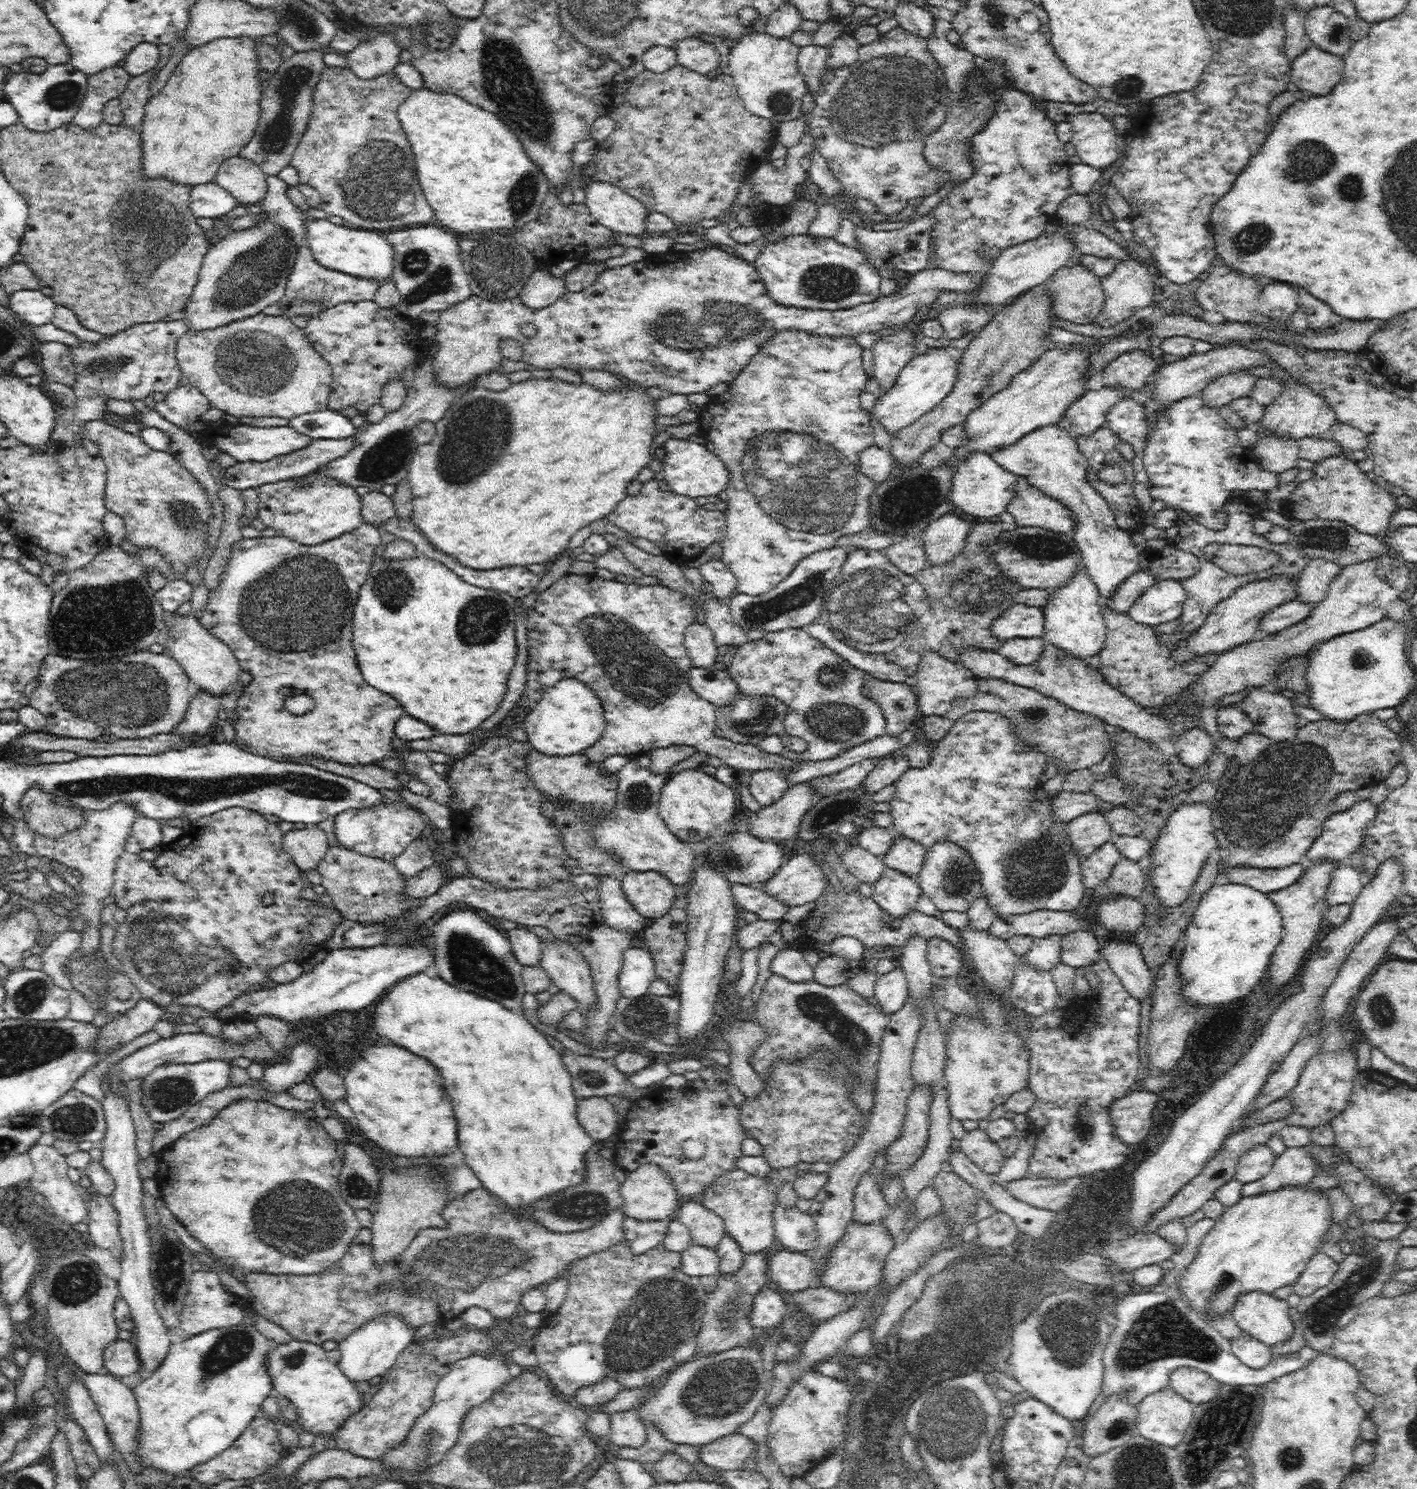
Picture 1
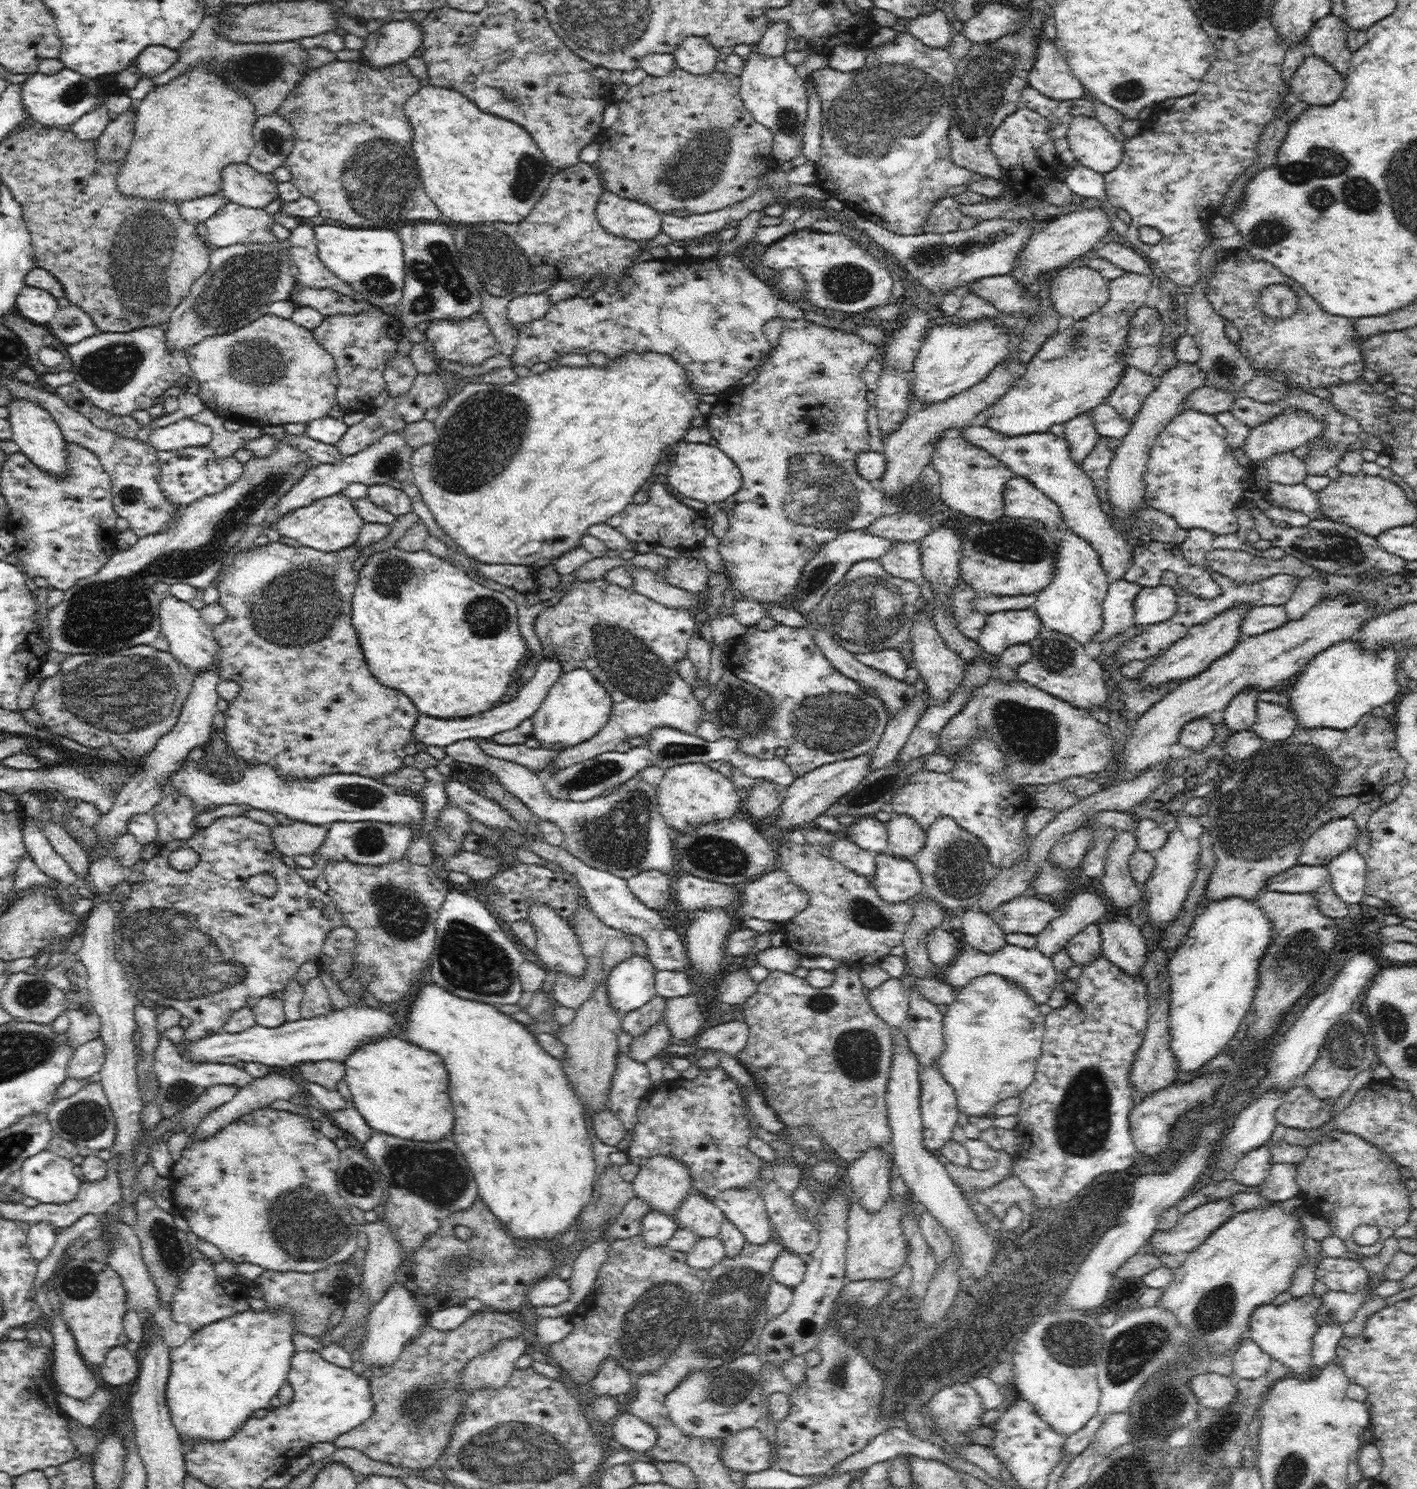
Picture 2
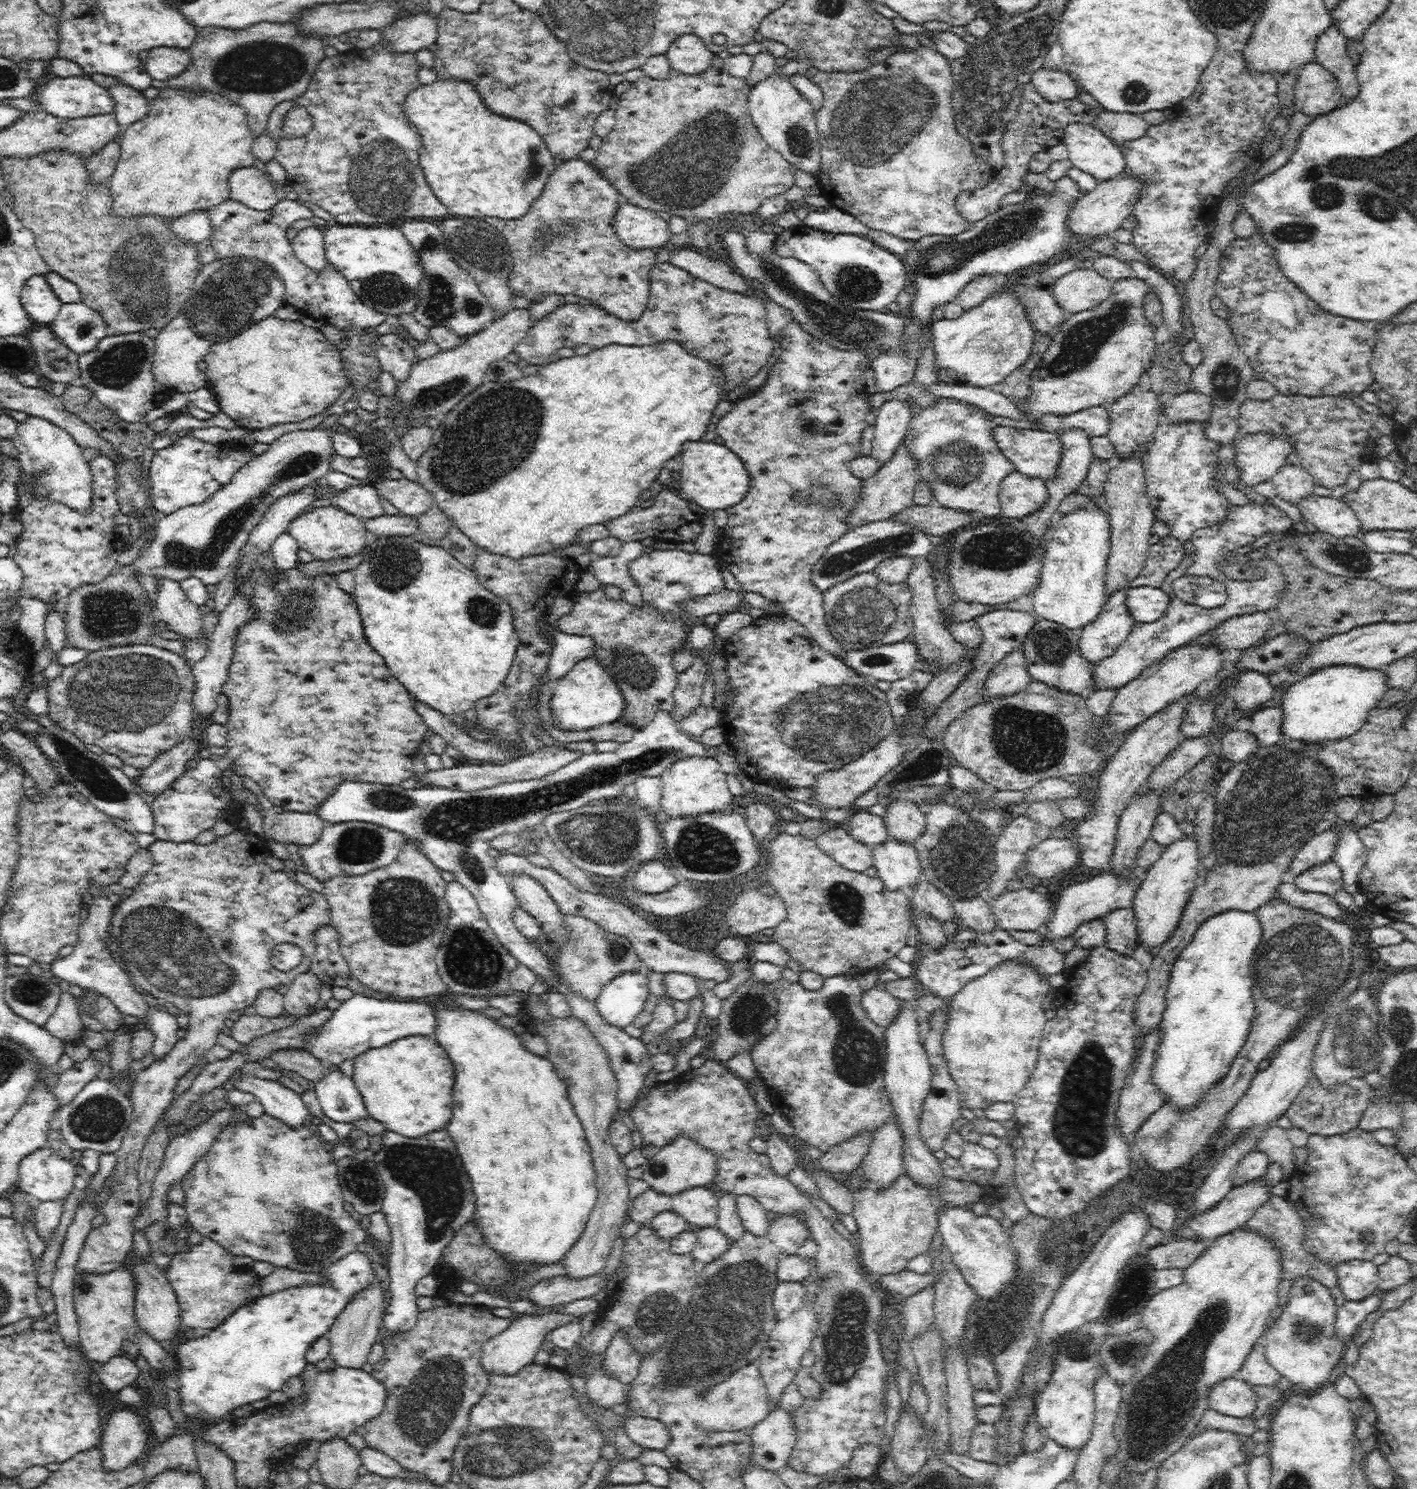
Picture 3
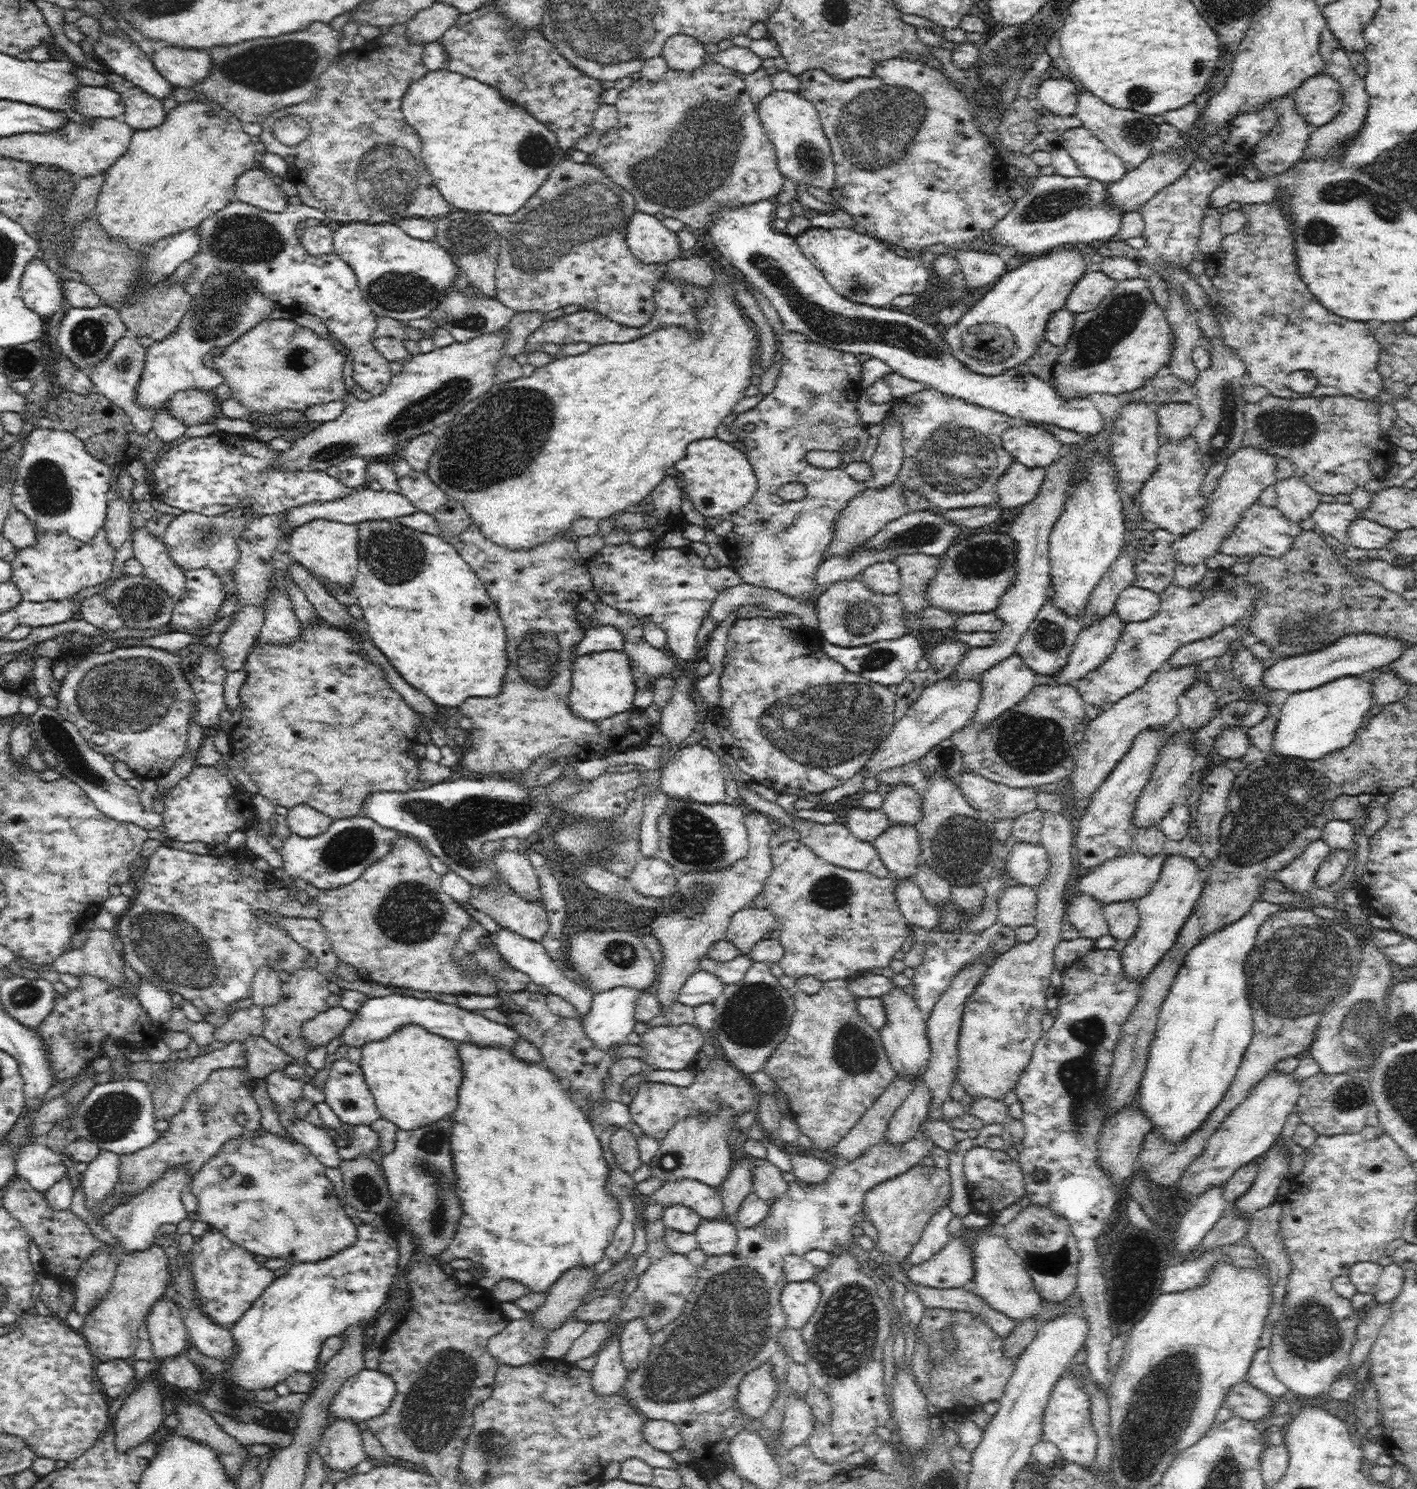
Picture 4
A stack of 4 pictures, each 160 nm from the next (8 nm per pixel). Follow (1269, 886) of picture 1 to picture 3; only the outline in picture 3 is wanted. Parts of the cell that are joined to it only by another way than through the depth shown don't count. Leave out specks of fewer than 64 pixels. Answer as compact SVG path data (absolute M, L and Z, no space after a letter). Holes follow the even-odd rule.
M1328 860L1302 872L1302 875L1295 878L1294 884L1304 892L1335 896L1344 887L1344 880L1340 866Z

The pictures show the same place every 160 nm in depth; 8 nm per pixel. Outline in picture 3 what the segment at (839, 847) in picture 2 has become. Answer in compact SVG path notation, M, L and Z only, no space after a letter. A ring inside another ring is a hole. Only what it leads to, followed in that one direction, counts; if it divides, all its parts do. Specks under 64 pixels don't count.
M840 827L824 831L815 842L822 852L847 870L864 873L873 866L872 848L857 842Z

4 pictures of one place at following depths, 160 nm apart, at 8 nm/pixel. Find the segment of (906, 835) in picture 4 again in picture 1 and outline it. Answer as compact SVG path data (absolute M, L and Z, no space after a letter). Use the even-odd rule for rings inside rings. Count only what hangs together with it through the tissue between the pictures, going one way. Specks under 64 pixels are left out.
M896 870L887 871L876 886L872 898L890 916L904 918L916 910L921 889L918 884Z

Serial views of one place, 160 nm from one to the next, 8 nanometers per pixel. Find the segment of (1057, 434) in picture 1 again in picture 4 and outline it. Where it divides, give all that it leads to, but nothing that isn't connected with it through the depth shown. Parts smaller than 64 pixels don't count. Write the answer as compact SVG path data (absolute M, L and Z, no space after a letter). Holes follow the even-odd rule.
M1030 424L1008 428L1001 440L1003 448L1028 468L1048 468L1062 456L1065 448L1047 428Z

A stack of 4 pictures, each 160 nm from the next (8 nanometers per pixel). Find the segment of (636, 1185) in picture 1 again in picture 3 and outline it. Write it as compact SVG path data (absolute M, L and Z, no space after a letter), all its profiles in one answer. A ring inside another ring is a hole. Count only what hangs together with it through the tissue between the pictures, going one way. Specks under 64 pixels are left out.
M678 1135L672 1142L661 1148L650 1160L643 1174L644 1182L656 1192L675 1195L687 1188L704 1187L716 1178L716 1154L706 1150L694 1139Z

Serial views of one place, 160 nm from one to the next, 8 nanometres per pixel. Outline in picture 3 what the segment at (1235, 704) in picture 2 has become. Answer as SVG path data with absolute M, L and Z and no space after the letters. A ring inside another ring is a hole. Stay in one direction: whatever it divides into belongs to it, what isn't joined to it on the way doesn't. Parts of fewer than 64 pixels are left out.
M1244 669L1231 687L1229 697L1235 701L1235 708L1245 716L1255 712L1256 706L1263 705L1272 698L1275 687L1268 675L1252 669Z

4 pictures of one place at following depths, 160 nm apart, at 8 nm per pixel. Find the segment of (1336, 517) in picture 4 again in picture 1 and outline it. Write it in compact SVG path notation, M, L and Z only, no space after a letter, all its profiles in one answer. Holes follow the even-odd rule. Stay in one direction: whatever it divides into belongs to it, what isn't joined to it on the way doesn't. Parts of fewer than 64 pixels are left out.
M1200 396L1182 398L1169 405L1158 416L1153 434L1148 439L1143 456L1143 466L1149 478L1149 493L1152 499L1162 501L1167 508L1180 509L1196 522L1210 530L1222 530L1226 526L1225 505L1234 490L1246 493L1249 490L1269 491L1278 483L1278 475L1262 470L1253 457L1252 448L1242 446L1236 429L1232 429L1216 408L1208 407Z

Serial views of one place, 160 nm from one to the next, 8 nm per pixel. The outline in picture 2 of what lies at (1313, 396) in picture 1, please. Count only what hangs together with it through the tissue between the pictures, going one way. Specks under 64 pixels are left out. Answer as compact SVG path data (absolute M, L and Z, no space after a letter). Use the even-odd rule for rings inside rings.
M1292 411L1276 416L1252 428L1246 438L1244 454L1252 462L1252 467L1264 465L1264 462L1276 454L1292 452L1299 446L1315 440L1326 425L1308 413Z

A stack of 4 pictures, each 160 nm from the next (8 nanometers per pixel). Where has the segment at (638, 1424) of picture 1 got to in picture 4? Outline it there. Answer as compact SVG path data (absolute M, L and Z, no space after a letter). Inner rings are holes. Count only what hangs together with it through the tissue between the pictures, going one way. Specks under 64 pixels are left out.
M645 1419L642 1437L654 1448L667 1453L682 1447L682 1435L678 1427L668 1420Z

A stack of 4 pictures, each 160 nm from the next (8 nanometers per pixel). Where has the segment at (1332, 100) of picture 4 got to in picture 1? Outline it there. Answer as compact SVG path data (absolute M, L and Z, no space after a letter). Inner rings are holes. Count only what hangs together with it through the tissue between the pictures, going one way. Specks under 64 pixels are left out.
M1310 46L1291 62L1291 81L1308 95L1326 96L1342 80L1342 56Z

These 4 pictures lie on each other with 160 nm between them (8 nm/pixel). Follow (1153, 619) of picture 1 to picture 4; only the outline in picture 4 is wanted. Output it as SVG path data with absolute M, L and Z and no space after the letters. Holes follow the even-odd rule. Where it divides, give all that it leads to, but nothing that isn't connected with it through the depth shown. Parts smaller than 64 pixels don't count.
M1132 584L1122 590L1114 611L1126 623L1148 620L1158 614L1161 603L1159 595Z

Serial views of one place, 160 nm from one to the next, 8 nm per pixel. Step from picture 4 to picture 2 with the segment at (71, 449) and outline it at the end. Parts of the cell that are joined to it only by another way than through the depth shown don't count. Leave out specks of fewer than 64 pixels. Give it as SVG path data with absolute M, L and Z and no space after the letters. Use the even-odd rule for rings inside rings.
M12 399L8 406L10 412L8 420L11 423L13 435L11 440L19 446L19 451L24 453L40 470L45 470L56 478L64 478L64 474L68 472L67 442L54 417L46 409L28 399Z

